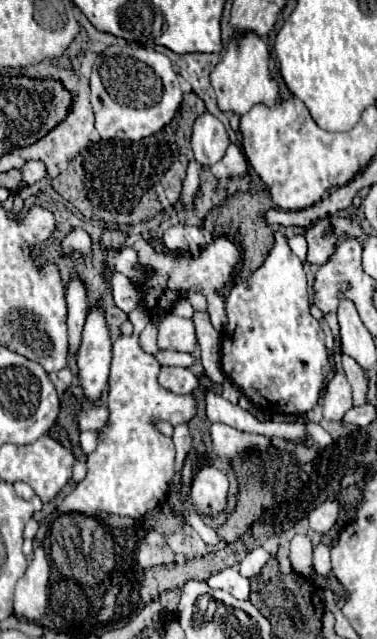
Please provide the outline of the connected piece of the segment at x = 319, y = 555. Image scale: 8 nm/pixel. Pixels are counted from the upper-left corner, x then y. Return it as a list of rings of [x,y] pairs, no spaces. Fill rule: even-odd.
[[[317,544],[313,550],[313,568],[317,574],[331,578],[333,576],[333,568],[331,568],[331,560],[329,560],[329,546],[325,544]]]

